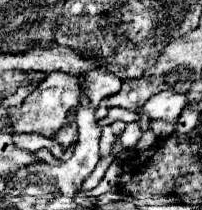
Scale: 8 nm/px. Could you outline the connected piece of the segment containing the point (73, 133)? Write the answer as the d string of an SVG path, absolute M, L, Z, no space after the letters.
M73 122L73 124L65 124L65 126L57 132L55 140L57 140L63 148L71 146L71 144L77 140L77 128L75 128L75 122Z

